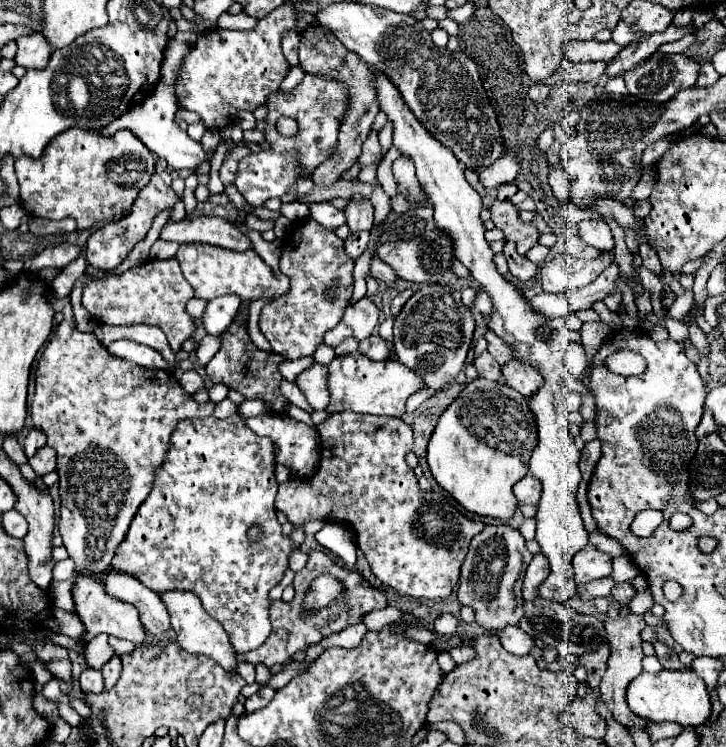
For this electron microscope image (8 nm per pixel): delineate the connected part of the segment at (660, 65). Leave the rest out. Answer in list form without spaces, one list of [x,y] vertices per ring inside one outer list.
[[[652,55],[644,67],[624,73],[630,95],[652,103],[670,101],[680,89],[692,87],[698,77],[698,59],[686,55]]]

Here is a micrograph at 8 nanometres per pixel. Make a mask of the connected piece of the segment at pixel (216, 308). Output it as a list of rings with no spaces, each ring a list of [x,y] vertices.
[[[226,295],[226,297],[218,297],[208,301],[204,313],[202,313],[202,323],[204,329],[210,335],[220,335],[226,331],[226,327],[232,323],[232,319],[238,313],[238,299],[234,299],[234,295]]]

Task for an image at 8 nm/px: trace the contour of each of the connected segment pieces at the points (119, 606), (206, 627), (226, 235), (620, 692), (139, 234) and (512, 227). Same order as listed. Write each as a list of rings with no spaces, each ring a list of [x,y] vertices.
[[[74,579],[72,595],[74,595],[76,611],[82,619],[82,623],[86,625],[88,637],[96,637],[98,633],[108,633],[108,635],[118,637],[118,639],[134,641],[136,645],[148,643],[146,629],[142,627],[142,623],[138,623],[138,611],[134,611],[134,607],[130,607],[128,603],[118,603],[118,599],[110,599],[102,591],[102,583],[94,583],[94,579]]]
[[[166,591],[160,595],[160,599],[168,609],[170,623],[176,631],[178,645],[182,649],[186,649],[188,653],[196,653],[196,655],[208,655],[214,661],[218,661],[222,667],[226,667],[226,671],[236,671],[236,663],[238,663],[238,659],[234,659],[236,651],[234,647],[230,647],[226,631],[218,625],[216,619],[210,619],[210,615],[204,611],[198,595],[190,591]]]
[[[206,215],[184,219],[180,223],[168,223],[164,225],[160,237],[176,243],[216,245],[230,251],[252,249],[252,241],[234,223],[220,217],[206,217]]]
[[[628,613],[628,615],[616,615],[612,619],[606,619],[606,633],[608,633],[608,643],[610,643],[610,659],[608,659],[608,669],[602,677],[602,683],[600,683],[600,691],[602,691],[602,699],[604,703],[608,705],[608,709],[614,713],[614,719],[618,719],[622,725],[632,725],[632,727],[638,727],[642,729],[646,725],[644,719],[638,719],[628,707],[626,707],[626,697],[624,697],[624,691],[628,687],[628,683],[638,677],[642,673],[642,659],[644,659],[644,653],[642,653],[642,639],[640,639],[640,631],[646,627],[646,621],[642,615],[636,615],[636,613]]]
[[[158,173],[152,175],[150,183],[146,187],[140,189],[132,209],[118,221],[114,223],[108,223],[108,225],[102,225],[98,231],[94,231],[90,237],[88,237],[88,243],[86,243],[86,249],[84,249],[84,255],[86,255],[86,261],[92,265],[92,267],[100,267],[100,269],[116,269],[124,259],[126,255],[134,249],[134,245],[138,241],[142,241],[154,221],[154,217],[164,211],[164,209],[170,209],[174,207],[174,203],[180,201],[180,197],[172,191],[170,185],[166,185],[162,181],[162,177]]]
[[[494,201],[490,211],[494,225],[504,231],[508,241],[516,243],[520,255],[526,255],[538,243],[540,231],[532,223],[524,223],[510,201]]]

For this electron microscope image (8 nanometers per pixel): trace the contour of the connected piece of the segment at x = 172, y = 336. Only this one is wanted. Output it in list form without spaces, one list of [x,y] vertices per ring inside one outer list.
[[[178,259],[166,261],[144,261],[138,267],[124,271],[122,275],[110,275],[104,279],[88,279],[84,283],[82,305],[84,309],[106,325],[130,325],[130,323],[146,323],[160,327],[172,351],[180,351],[180,345],[192,337],[194,321],[186,313],[186,301],[192,299],[192,287],[184,279]]]

